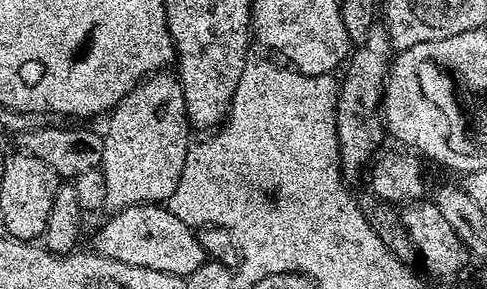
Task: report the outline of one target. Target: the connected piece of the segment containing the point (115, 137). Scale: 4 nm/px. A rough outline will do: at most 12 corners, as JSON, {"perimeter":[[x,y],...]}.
{"perimeter":[[173,76],[131,84],[96,128],[114,207],[162,203],[184,157]]}

